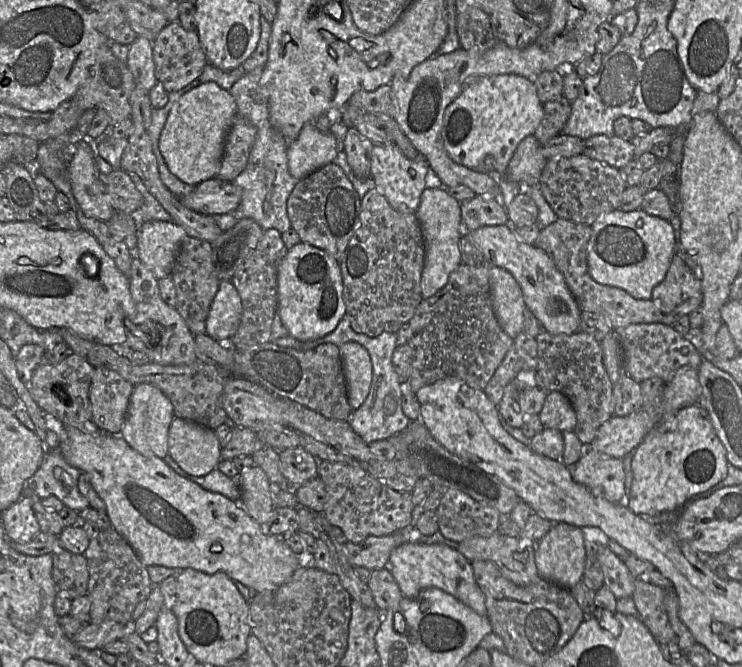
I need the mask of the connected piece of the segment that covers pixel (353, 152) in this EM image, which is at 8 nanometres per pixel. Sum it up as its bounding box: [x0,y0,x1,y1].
[342,128,374,179]

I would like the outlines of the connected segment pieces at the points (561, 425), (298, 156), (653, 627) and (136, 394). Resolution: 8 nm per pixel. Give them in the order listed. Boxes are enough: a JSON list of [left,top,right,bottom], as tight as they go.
[[538,392,576,433],[287,121,339,180],[631,579,676,644],[120,383,174,459]]

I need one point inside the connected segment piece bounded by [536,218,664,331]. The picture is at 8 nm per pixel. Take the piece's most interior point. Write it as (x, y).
(565, 242)

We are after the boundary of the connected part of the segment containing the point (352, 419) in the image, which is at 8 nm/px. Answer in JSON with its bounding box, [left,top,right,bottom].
[316,318,411,443]

